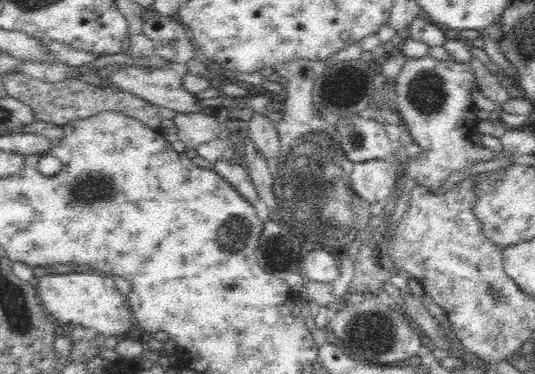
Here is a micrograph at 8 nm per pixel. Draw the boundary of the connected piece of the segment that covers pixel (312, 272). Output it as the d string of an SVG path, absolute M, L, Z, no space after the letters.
M314 249L301 259L301 270L306 281L331 284L339 276L339 264L324 249Z

